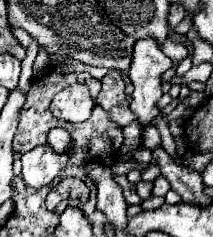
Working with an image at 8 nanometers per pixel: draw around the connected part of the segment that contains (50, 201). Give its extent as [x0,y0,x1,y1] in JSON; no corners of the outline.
[46,178,90,210]

